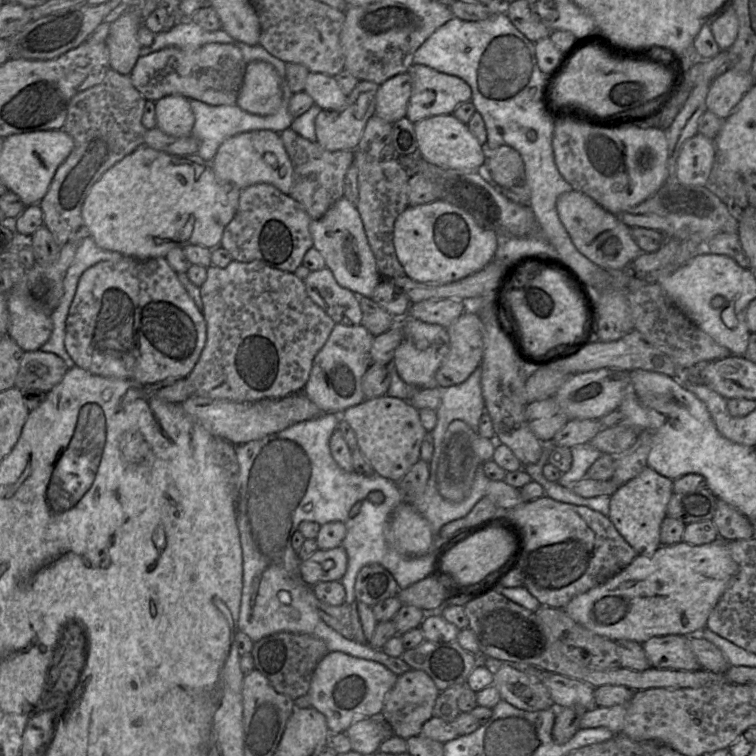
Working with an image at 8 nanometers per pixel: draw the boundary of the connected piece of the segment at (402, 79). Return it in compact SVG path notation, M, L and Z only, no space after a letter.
M408 72L397 74L379 86L375 115L393 124L406 117L412 94L412 78Z

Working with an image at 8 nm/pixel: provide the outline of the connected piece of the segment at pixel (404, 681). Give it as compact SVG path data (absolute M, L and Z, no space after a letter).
M411 669L398 676L385 697L380 715L390 724L395 736L408 739L419 735L423 725L433 717L433 709L439 694L440 690L428 674L423 670Z

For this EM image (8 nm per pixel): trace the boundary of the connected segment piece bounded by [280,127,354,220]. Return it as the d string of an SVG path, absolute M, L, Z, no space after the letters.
M290 127L280 132L280 137L293 167L289 196L304 207L312 220L319 219L343 196L344 178L354 161L354 151L325 150L316 141L307 140Z

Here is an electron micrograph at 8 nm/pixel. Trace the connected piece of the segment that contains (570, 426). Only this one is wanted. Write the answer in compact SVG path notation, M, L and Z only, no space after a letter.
M570 419L552 438L553 446L571 448L577 444L590 442L602 430L598 419Z

